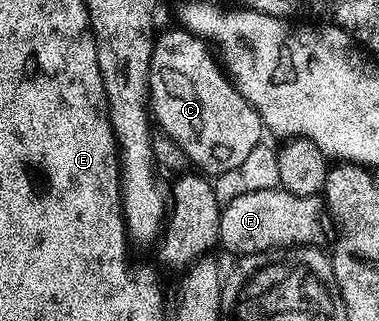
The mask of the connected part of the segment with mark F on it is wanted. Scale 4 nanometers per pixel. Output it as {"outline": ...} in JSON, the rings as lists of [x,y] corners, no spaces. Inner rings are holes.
{"outline":[[[277,188],[275,190],[251,190],[234,200],[223,203],[220,212],[220,241],[235,256],[246,254],[263,254],[265,250],[286,250],[289,246],[323,247],[328,238],[326,220],[326,203],[320,194],[310,196],[294,196],[289,190]]]}

